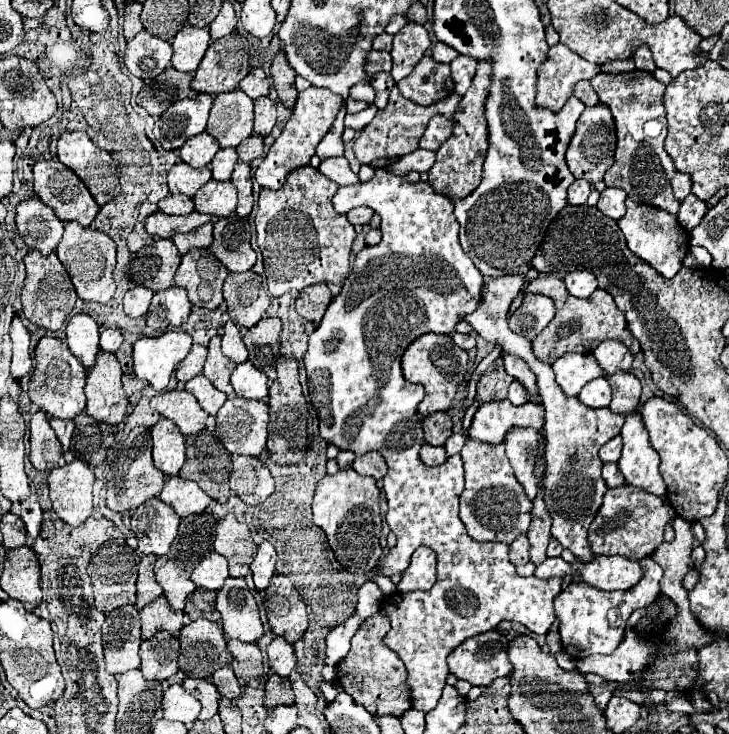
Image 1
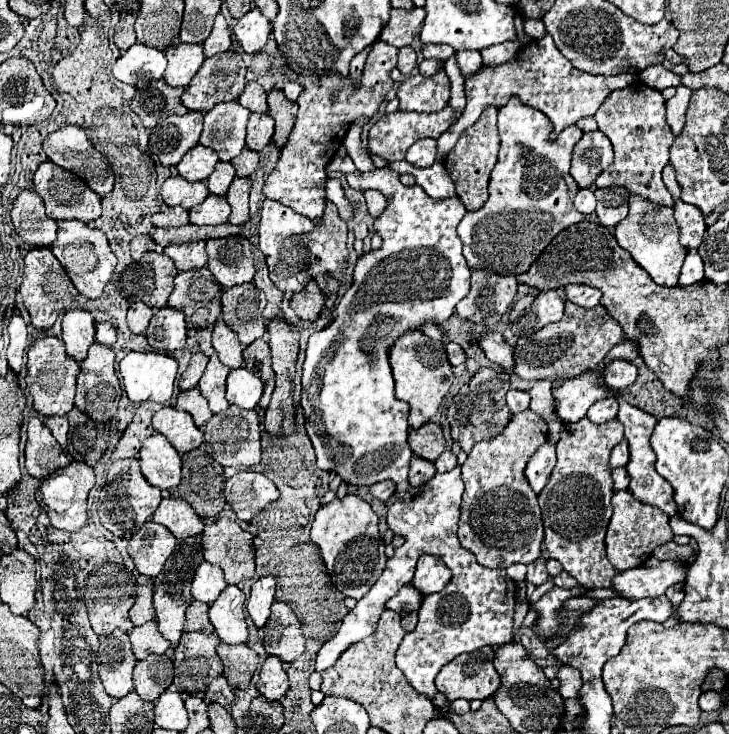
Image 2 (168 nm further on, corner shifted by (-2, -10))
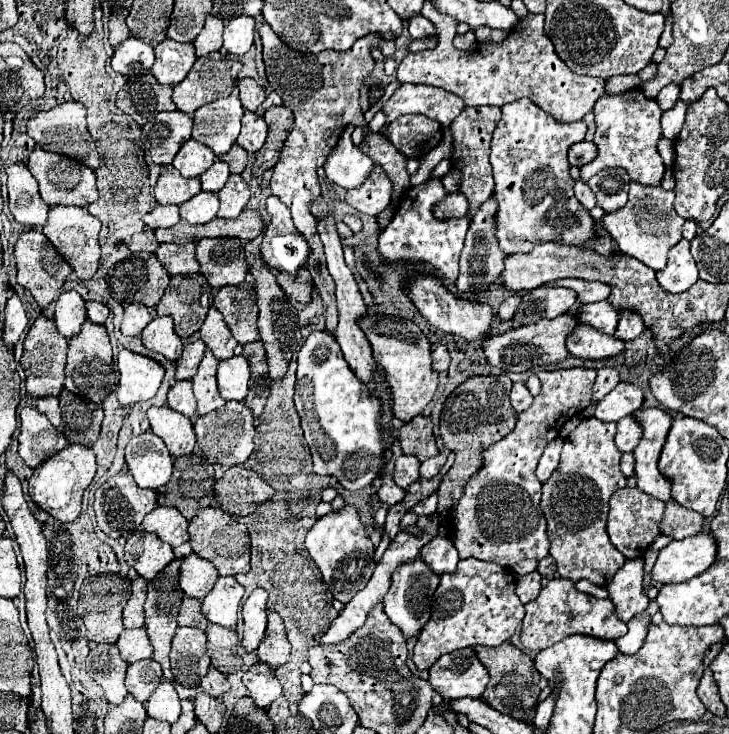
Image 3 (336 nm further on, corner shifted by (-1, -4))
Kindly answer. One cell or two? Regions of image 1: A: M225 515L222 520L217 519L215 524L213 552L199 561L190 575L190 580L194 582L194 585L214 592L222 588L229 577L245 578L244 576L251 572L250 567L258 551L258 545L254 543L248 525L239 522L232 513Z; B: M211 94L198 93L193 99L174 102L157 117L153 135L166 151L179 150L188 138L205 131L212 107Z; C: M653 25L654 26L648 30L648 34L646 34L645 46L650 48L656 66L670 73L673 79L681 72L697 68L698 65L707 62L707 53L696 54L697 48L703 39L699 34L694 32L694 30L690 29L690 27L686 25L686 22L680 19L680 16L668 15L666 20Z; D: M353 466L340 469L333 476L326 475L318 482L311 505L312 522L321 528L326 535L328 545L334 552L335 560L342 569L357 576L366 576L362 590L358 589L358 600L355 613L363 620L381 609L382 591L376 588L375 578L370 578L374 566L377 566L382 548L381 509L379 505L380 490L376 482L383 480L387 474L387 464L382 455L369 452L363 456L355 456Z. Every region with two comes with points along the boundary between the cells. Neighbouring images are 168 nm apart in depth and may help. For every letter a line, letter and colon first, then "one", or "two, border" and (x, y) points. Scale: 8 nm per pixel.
A: two, border (213, 551), (215, 550), (225, 558), (229, 576)
B: one
C: one
D: two, border (351, 468), (360, 475), (370, 476), (376, 481)

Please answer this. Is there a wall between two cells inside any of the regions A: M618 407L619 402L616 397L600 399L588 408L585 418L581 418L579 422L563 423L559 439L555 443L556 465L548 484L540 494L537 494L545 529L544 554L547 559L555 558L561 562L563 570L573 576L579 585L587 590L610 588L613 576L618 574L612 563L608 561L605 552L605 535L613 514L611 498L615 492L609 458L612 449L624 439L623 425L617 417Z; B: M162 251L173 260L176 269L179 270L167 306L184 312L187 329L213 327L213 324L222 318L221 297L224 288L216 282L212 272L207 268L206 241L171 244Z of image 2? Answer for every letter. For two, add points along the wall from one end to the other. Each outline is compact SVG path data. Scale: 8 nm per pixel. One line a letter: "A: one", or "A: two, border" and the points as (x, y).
A: two, border (616, 417), (603, 423), (593, 423), (587, 417), (585, 418)
B: two, border (206, 267), (192, 269), (179, 271)

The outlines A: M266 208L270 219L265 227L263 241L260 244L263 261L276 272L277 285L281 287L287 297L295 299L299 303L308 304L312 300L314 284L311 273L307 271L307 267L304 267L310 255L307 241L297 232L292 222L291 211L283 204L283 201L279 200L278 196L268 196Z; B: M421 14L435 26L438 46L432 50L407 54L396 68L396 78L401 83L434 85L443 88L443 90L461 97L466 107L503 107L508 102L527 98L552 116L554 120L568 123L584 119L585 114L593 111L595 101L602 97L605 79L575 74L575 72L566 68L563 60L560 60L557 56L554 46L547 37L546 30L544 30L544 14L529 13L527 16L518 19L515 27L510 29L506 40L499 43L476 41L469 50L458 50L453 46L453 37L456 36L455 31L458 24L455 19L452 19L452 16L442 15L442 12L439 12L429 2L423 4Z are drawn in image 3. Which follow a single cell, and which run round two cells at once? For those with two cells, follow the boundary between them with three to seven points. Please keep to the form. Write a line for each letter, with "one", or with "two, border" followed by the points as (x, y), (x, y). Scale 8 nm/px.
A: two, border (303, 267), (295, 274), (289, 274), (282, 270), (276, 273)
B: one

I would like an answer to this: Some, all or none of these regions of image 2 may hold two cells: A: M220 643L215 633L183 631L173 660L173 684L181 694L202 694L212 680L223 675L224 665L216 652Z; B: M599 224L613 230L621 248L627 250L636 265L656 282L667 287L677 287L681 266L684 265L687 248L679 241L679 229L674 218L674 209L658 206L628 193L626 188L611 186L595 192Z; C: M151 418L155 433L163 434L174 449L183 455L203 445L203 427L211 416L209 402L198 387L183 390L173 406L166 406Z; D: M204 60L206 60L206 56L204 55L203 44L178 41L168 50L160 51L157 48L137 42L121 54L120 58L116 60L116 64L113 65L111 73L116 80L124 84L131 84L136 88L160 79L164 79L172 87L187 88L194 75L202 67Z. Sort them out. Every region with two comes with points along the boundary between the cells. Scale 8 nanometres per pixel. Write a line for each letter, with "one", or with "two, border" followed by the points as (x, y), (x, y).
A: one
B: two, border (630, 195), (627, 200), (628, 211), (613, 230)
C: two, border (173, 406), (180, 410), (183, 409), (201, 428)
D: two, border (165, 51), (166, 65), (162, 74), (163, 78)

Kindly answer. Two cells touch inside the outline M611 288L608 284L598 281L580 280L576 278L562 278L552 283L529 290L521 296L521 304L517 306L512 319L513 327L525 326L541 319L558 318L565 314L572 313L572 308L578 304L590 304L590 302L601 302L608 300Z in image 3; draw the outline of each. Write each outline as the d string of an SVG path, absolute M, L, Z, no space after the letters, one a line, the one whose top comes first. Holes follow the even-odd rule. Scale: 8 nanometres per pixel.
M562 278L546 284L549 287L564 287L575 291L579 298L578 302L590 304L590 302L601 302L608 300L611 288L608 284L598 281L580 280L576 278Z
M549 287L529 290L521 296L521 304L517 306L512 319L513 327L525 326L541 319L558 318L572 313L579 298L575 291L564 287Z

